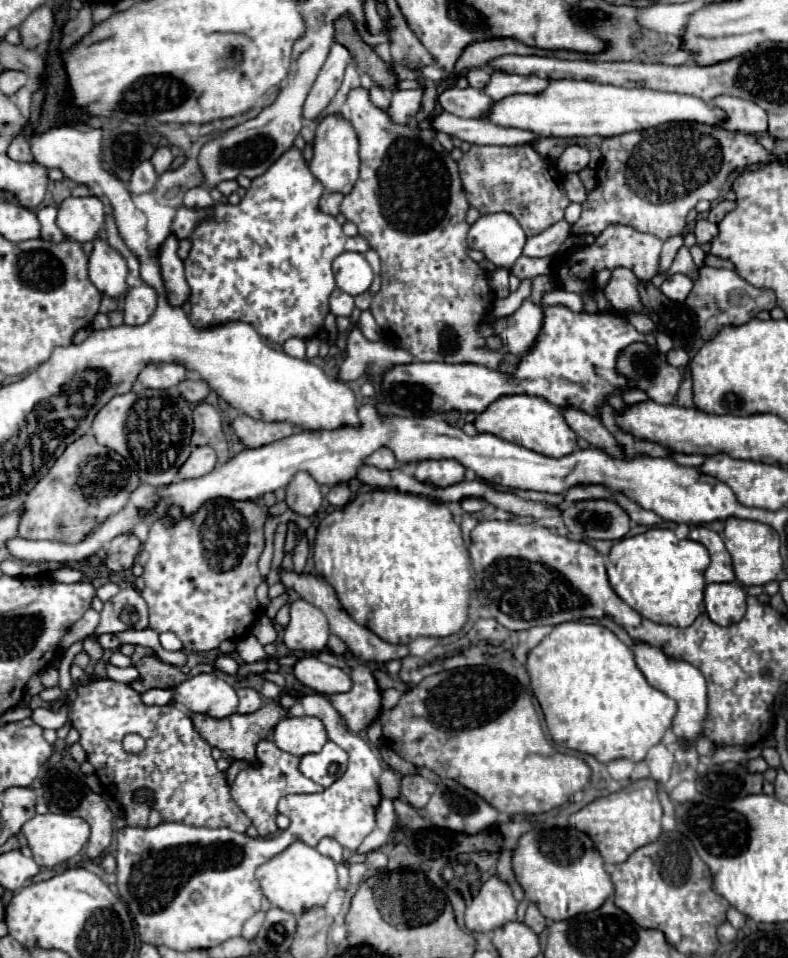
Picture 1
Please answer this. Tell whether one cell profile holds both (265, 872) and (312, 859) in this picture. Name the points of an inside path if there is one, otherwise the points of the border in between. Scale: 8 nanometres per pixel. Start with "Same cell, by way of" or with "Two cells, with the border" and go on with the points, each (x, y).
Same cell, by way of (289, 869)

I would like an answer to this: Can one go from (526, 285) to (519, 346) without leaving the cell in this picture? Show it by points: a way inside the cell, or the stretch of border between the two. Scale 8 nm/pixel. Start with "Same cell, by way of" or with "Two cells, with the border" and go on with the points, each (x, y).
Two cells, with the border (494, 319), (500, 319), (505, 318), (506, 316), (511, 316), (522, 305), (522, 302), (524, 302), (524, 300), (530, 299)

